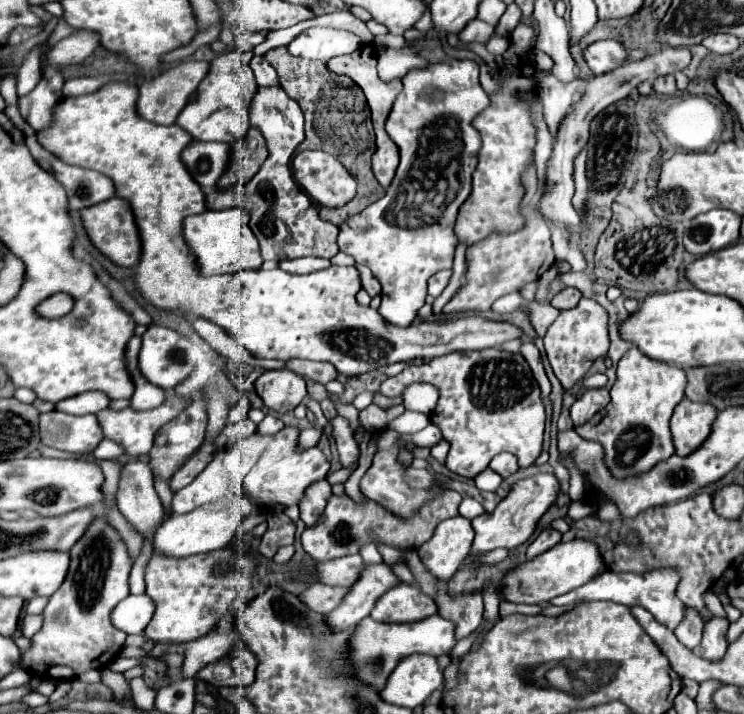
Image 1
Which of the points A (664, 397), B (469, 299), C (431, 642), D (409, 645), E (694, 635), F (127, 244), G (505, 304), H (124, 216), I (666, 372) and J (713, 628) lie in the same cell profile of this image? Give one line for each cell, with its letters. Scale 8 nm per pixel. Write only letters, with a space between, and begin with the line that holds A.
A I
B
C D
E
F H
G
J

